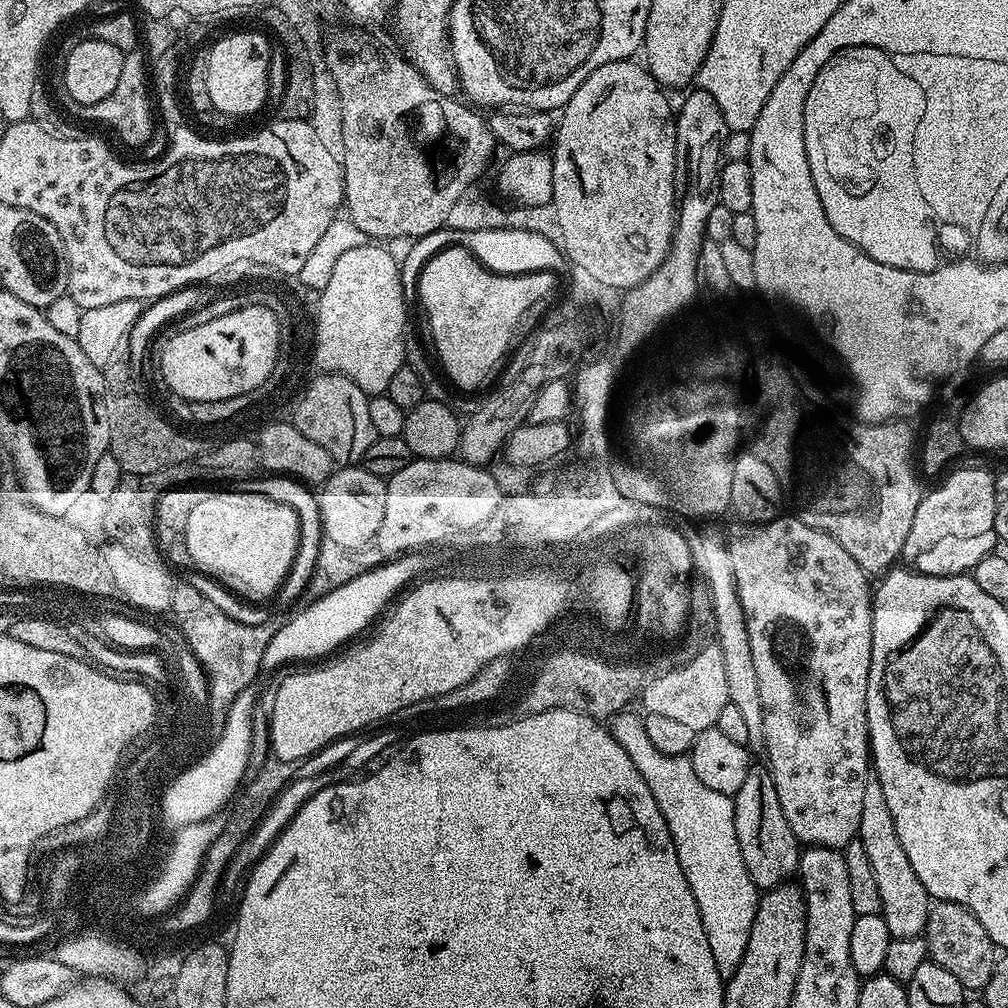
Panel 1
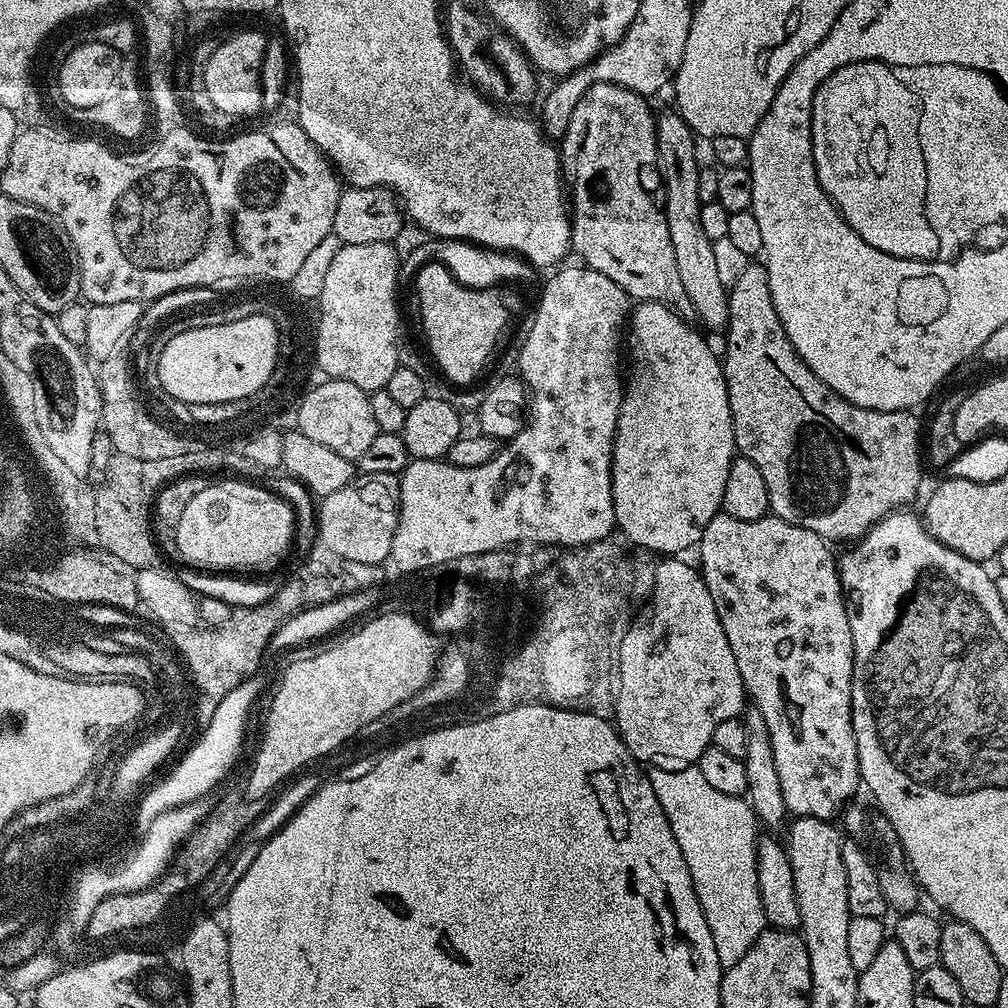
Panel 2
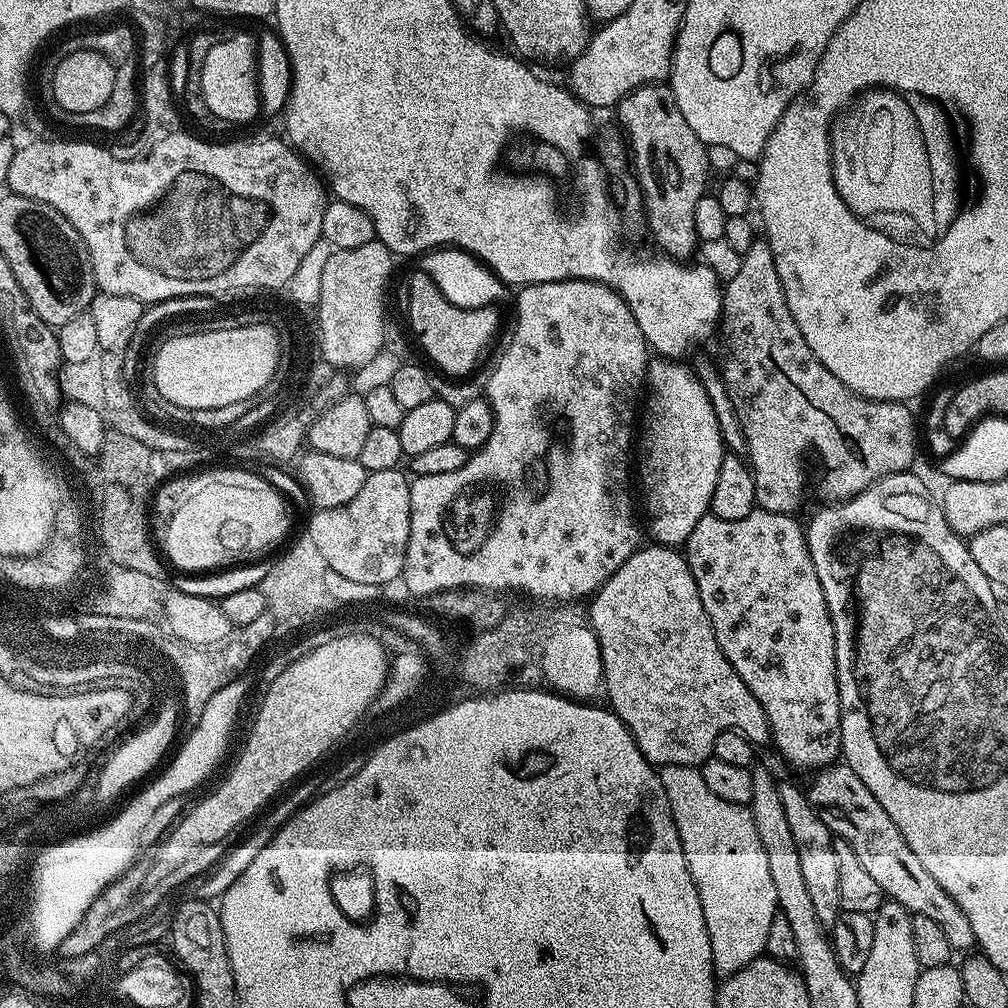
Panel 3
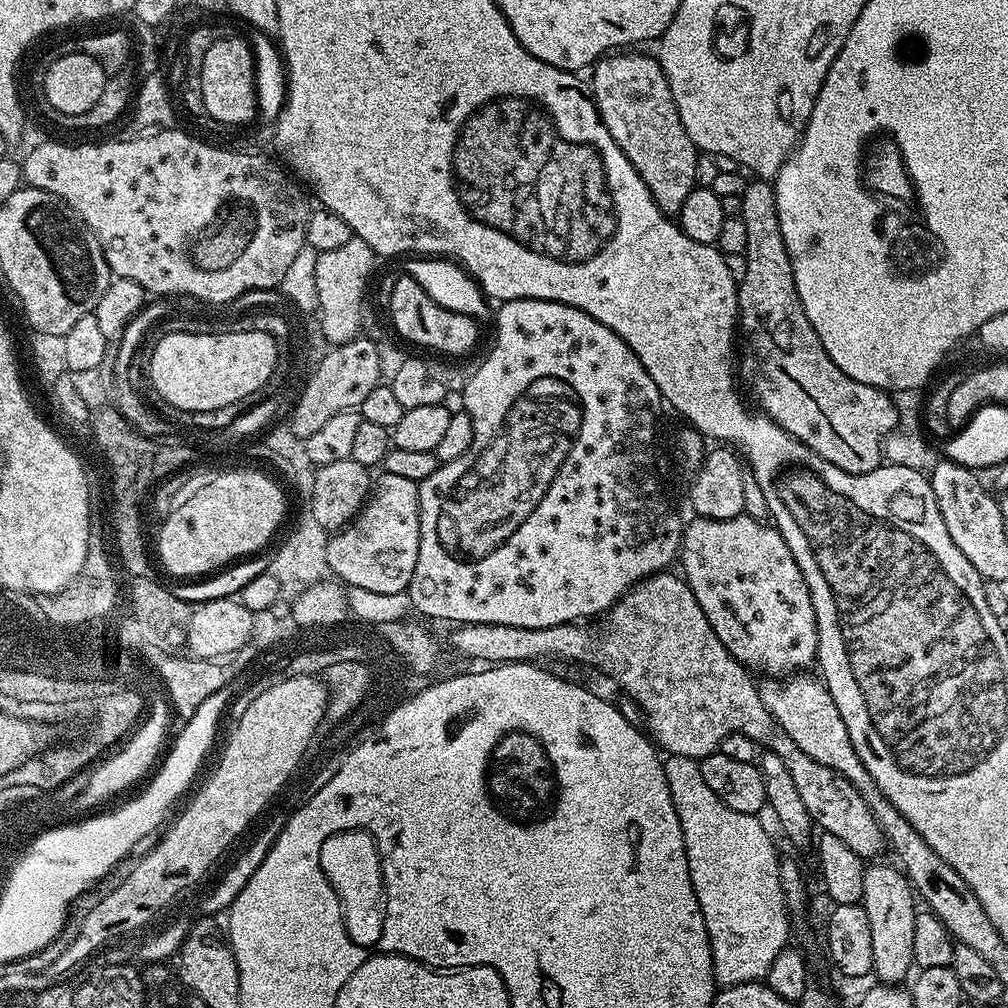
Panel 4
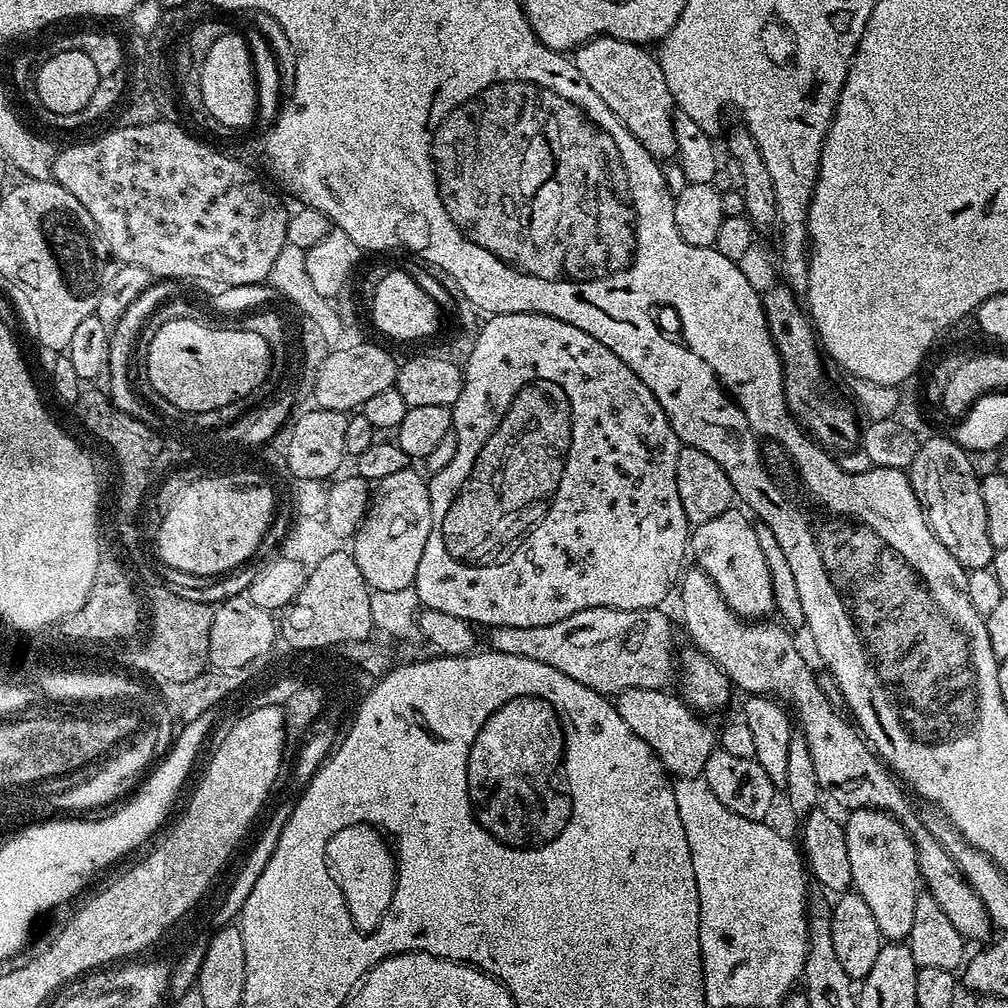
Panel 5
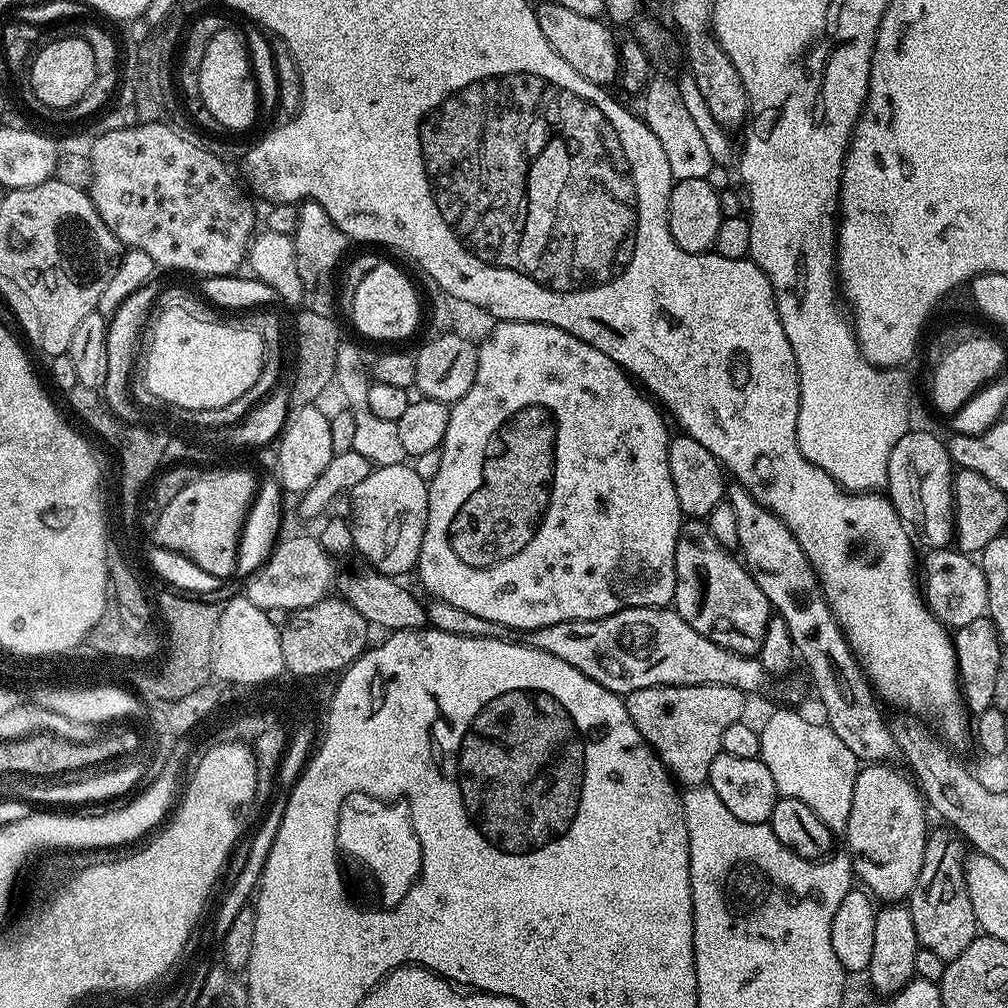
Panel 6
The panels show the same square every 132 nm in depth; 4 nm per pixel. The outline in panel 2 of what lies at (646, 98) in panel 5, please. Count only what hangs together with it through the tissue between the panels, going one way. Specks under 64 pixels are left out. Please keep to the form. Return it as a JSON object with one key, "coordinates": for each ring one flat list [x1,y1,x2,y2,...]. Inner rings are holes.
{"coordinates":[[679,111,659,113,656,116,656,166,660,169,662,181,662,203,666,214,666,226,670,226,670,243,674,245,674,258,678,265,678,278,682,278,682,290,686,290,686,298,694,302,696,320,704,323,703,327,709,333,723,333,728,327,728,288,718,278,718,270,714,263,713,240,706,238,702,231,702,218,700,217,700,168,696,165,696,148,692,145,694,133,688,123,680,117]]}

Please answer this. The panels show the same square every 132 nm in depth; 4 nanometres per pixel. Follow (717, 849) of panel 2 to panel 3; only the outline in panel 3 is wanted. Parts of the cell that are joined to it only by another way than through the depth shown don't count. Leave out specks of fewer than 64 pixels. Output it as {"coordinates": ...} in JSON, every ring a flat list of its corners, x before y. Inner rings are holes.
{"coordinates":[[665,764,659,769,659,774,668,795,682,850,686,854,686,866,696,880,698,898,702,902,702,918,706,918,706,934,710,934,712,969,716,971,717,977,730,977,742,970,742,966,750,966,750,962,765,955,766,938,769,937,770,926,778,914,778,894,770,879,766,849,758,838,758,830,754,830,751,807,718,798,718,794,712,793,706,787,706,782,702,782,699,767]]}

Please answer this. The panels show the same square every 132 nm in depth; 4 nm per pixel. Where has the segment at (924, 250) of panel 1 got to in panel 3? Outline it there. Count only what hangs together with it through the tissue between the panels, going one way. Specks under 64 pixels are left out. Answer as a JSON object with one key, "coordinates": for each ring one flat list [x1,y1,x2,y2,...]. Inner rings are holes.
{"coordinates":[[869,90,860,93,853,99,852,103,836,117,832,126,832,181,836,184,838,194,842,202,854,215,861,218,873,218,879,212,901,212,904,216,909,216,917,229,932,228,932,200,928,200,928,164,924,164,924,148,920,148,920,136,912,132,912,108,904,108,905,97,901,93,891,90]]}

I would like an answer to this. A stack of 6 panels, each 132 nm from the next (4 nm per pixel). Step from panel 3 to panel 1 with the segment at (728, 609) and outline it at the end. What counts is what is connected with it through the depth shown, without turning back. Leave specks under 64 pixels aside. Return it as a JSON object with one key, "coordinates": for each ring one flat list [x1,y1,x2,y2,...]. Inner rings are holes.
{"coordinates":[[777,518,777,519,775,519,775,520,771,520,771,521,770,521,770,523,768,523,768,524,746,524,746,523,741,523,741,524,740,524,740,525,739,525,739,527,740,527,740,528,736,528,736,529,734,529,734,530,733,530,733,532,732,532,732,533,730,533,730,534,729,534,729,533,727,533,727,536,726,536,726,549,727,549,727,551,728,551,728,566,729,566,729,568,730,568,730,570,731,570,731,571,732,571,732,578,733,578,733,582,734,582,734,583,735,583,735,584,736,584,736,594,737,594,737,596,738,596,738,602,739,602,739,603,740,603,740,606,741,606,741,608,742,608,742,614,743,614,743,615,744,615,744,622,745,622,745,628,746,628,746,634,747,634,747,635,748,635,748,642,749,642,749,644,750,644,750,654,752,654,752,655,753,655,753,656,754,656,754,671,755,671,755,673,757,673,757,674,758,674,758,694,762,694,762,726,763,726,763,727,764,727,764,746,763,746,763,751,764,751,764,752,765,752,765,753,767,753,767,752,768,752,768,764,769,764,769,765,768,765,768,764,767,764,767,767,768,767,768,768,769,768,769,769,770,769,770,771,771,771,771,773,772,773,772,781,773,781,773,782,774,782,774,786,775,786,775,787,776,787,776,789,777,789,777,790,778,790,778,802,782,802,782,814,786,814,786,822,790,822,790,830,794,830,794,834,795,834,795,835,796,835,796,839,797,839,797,840,799,840,799,841,800,841,800,843,801,843,801,845,804,845,804,846,811,846,811,847,813,847,813,848,838,848,838,849,841,849,841,850,843,850,843,849,845,849,845,848,847,848,847,847,848,847,848,843,849,843,849,842,851,842,851,841,852,841,852,840,854,840,854,839,857,839,857,836,858,836,858,834,859,834,859,823,860,823,860,821,861,821,861,811,862,811,862,797,864,797,864,795,865,795,865,785,866,785,866,780,867,780,867,776,868,776,868,773,869,773,869,771,870,771,870,749,869,749,869,747,868,747,868,723,867,723,867,722,866,722,866,678,867,678,867,677,868,677,868,675,869,675,869,674,870,674,870,646,871,646,871,645,872,645,872,618,873,618,873,615,874,615,874,596,873,596,873,593,872,593,872,592,871,592,871,591,870,591,870,584,869,584,869,588,868,588,868,580,869,580,869,577,868,577,868,576,867,576,867,575,866,575,866,573,865,573,865,572,863,572,863,571,862,571,862,570,861,570,861,569,860,569,860,567,859,567,859,566,858,566,858,562,854,562,854,558,850,558,850,554,846,554,846,550,842,550,842,546,838,546,838,542,834,542,834,538,830,538,830,534,826,534,826,533,825,533,825,532,819,532,819,531,818,531,818,530,814,530,814,529,813,529,813,528,811,528,811,527,810,527,810,526,806,526,806,525,805,525,805,524,804,524,804,523,802,523,802,522,801,522,801,521,800,521,800,520,798,520,798,519,795,519,795,518,787,518,787,519,788,519,788,520,784,520,784,519,785,519,785,518]]}

